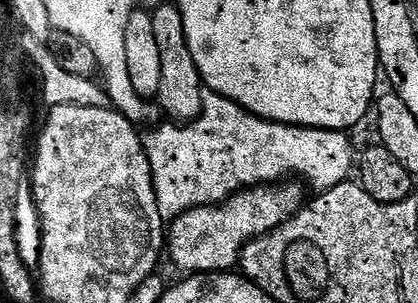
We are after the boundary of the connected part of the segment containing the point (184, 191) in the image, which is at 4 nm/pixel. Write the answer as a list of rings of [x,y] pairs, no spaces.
[[[210,92],[203,95],[203,110],[199,117],[193,122],[186,124],[167,124],[171,126],[156,125],[143,138],[143,149],[149,156],[149,164],[151,165],[151,175],[153,176],[153,188],[157,196],[157,204],[159,211],[164,220],[174,220],[179,215],[184,214],[187,210],[192,210],[198,206],[218,206],[227,201],[232,194],[238,194],[240,190],[246,190],[249,186],[261,186],[264,184],[275,184],[280,180],[287,180],[294,176],[296,179],[302,180],[308,187],[312,186],[312,191],[322,192],[333,188],[337,184],[348,181],[352,177],[353,167],[357,162],[356,151],[351,151],[351,142],[347,139],[348,135],[342,130],[315,130],[312,126],[286,126],[280,122],[270,122],[264,118],[258,118],[256,114],[251,114],[244,106],[239,106],[233,100],[229,100],[220,94]]]

